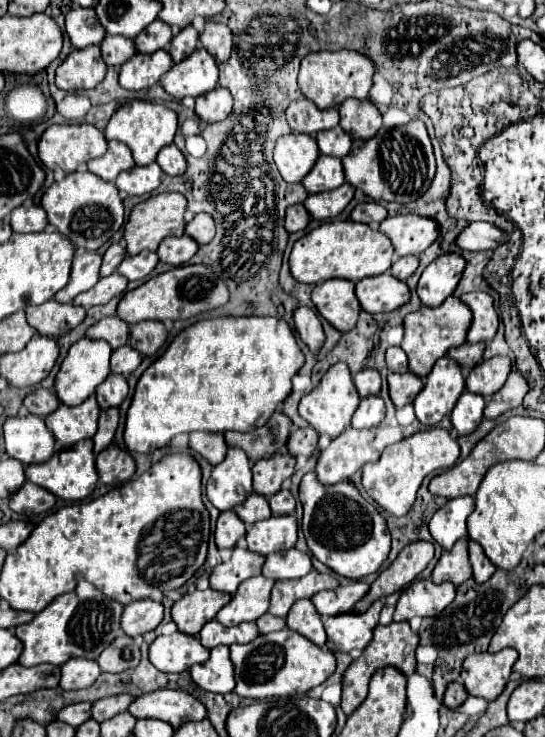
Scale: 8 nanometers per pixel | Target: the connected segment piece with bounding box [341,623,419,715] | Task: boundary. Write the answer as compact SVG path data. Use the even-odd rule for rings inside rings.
M391 623L387 627L377 625L373 631L373 639L371 643L365 647L365 651L361 653L359 659L355 659L347 671L343 673L343 697L341 697L341 709L345 711L345 715L351 715L367 697L367 687L369 681L373 677L373 673L381 667L395 667L401 669L401 673L407 677L413 673L413 665L415 665L415 649L419 645L419 637L417 633L413 633L409 629L409 623Z

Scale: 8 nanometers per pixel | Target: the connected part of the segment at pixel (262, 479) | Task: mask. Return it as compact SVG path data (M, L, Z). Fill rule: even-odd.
M275 453L267 459L259 459L253 465L253 491L265 497L275 495L283 481L289 479L295 471L295 457Z

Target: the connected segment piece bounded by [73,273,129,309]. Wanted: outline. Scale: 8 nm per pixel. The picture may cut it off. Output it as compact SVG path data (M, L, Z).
M113 273L113 275L109 275L109 277L101 277L95 287L79 293L79 295L73 299L73 303L75 303L75 305L81 305L81 307L85 307L85 309L89 309L89 307L93 307L93 305L105 305L105 303L109 303L115 295L123 293L125 287L127 287L127 283L129 283L129 281L127 281L125 277L121 277L119 273Z

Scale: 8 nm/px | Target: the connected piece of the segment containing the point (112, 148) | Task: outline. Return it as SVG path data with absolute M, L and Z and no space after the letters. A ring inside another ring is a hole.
M109 141L107 153L99 159L89 161L87 167L97 177L101 177L105 181L115 181L121 171L135 167L135 159L127 145L123 145L121 141Z

